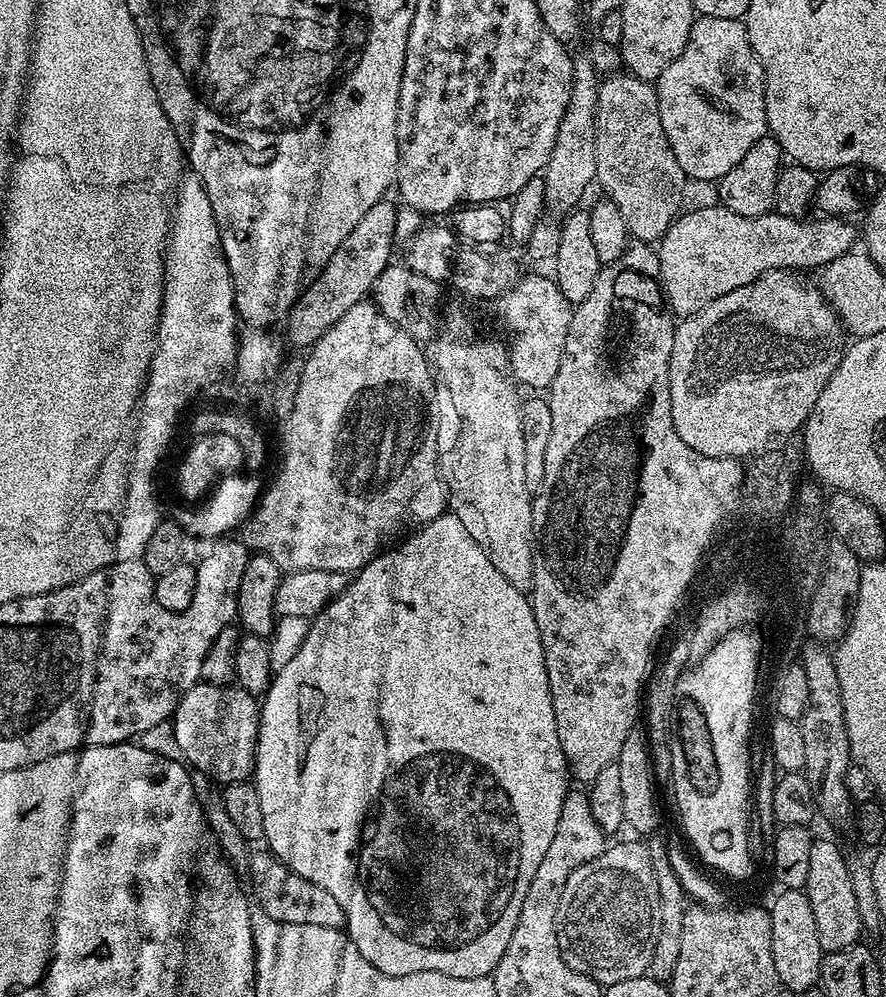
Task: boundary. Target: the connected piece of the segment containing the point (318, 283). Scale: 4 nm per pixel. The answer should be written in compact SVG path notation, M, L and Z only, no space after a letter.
M391 199L374 202L370 211L358 221L358 226L342 238L342 246L330 254L330 262L310 282L310 286L296 299L286 317L288 340L296 348L311 349L312 345L350 310L350 306L365 303L366 297L373 291L379 275L393 263L392 247L396 244L396 208Z

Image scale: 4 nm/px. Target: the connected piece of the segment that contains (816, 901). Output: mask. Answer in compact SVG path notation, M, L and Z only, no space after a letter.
M813 839L810 846L810 878L806 885L810 910L814 910L814 926L818 929L821 953L846 950L860 936L860 900L852 885L852 872L844 861L844 852L832 840Z

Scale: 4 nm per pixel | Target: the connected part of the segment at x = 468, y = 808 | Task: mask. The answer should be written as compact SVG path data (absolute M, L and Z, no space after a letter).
M439 516L403 537L395 546L375 556L366 567L361 568L349 579L344 592L334 597L309 623L306 642L302 642L302 650L298 650L298 654L294 654L294 658L290 658L290 662L286 662L286 666L282 666L273 675L272 684L264 693L260 704L254 783L258 790L258 798L262 798L263 839L268 840L267 851L276 856L287 868L294 870L294 874L334 894L334 898L342 905L344 911L348 939L354 942L354 946L358 946L358 952L362 954L362 958L366 958L366 962L370 962L370 966L382 970L382 974L391 976L437 972L446 974L450 978L491 977L498 966L498 958L502 958L506 945L510 943L510 934L514 934L514 926L518 926L518 914L522 911L526 890L530 890L530 881L534 878L546 849L554 839L554 830L558 830L558 814L562 814L562 802L570 790L568 763L562 754L562 742L558 742L558 726L554 726L554 706L550 698L542 638L538 634L538 622L534 622L531 599L518 586L510 586L510 582L506 582L506 578L502 578L498 570L494 570L494 562L490 562L485 545L477 537L476 541L474 537L476 536L468 531L461 521Z

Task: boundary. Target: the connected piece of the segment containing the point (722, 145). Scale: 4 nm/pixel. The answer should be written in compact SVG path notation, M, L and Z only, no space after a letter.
M709 16L693 19L690 38L686 42L682 54L678 54L678 58L674 58L674 62L670 62L670 66L666 66L666 70L662 70L662 74L654 81L654 87L658 98L658 114L662 118L662 130L666 130L670 150L674 150L674 158L678 158L678 166L682 166L684 175L689 181L712 180L712 182L719 182L726 174L730 174L730 170L734 170L734 166L738 166L738 162L742 162L746 150L750 150L750 146L754 146L754 142L769 135L766 98L764 97L764 71L750 46L750 38L743 19L710 18Z

